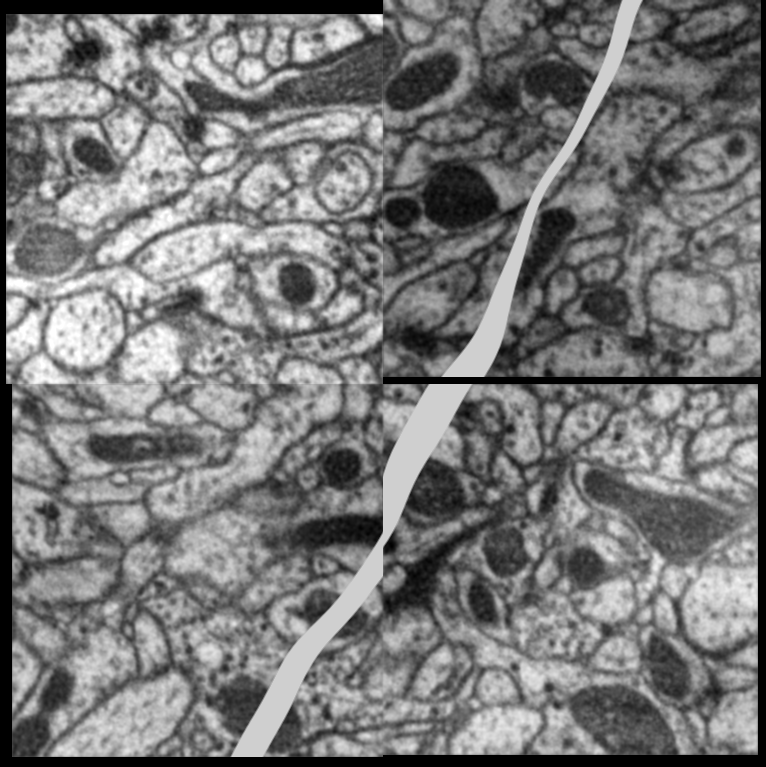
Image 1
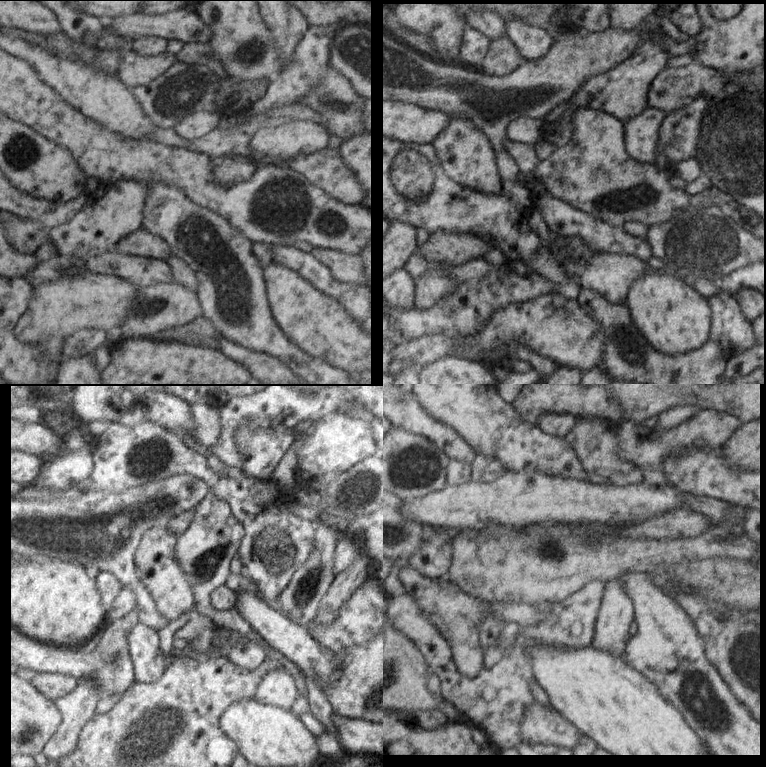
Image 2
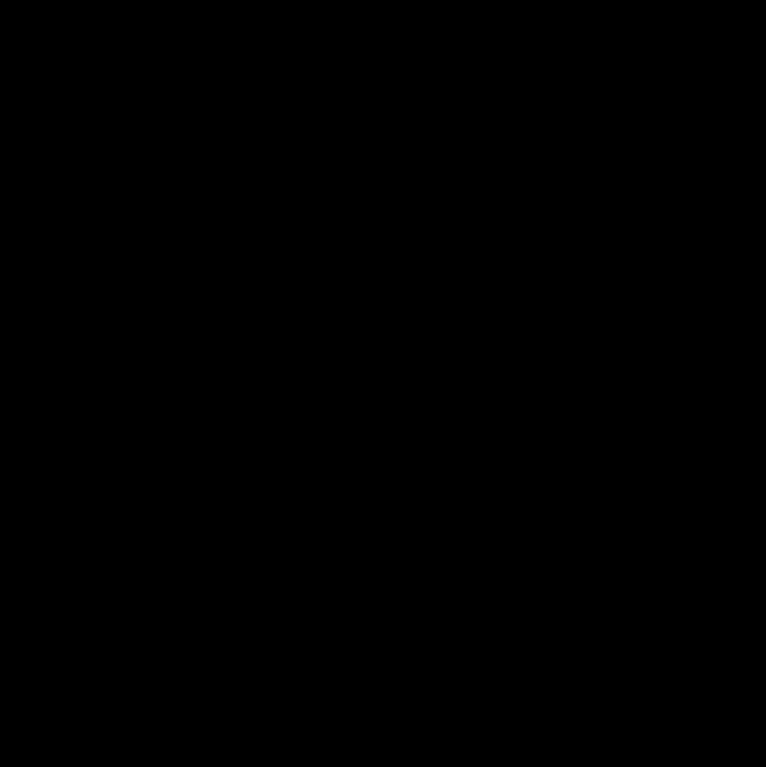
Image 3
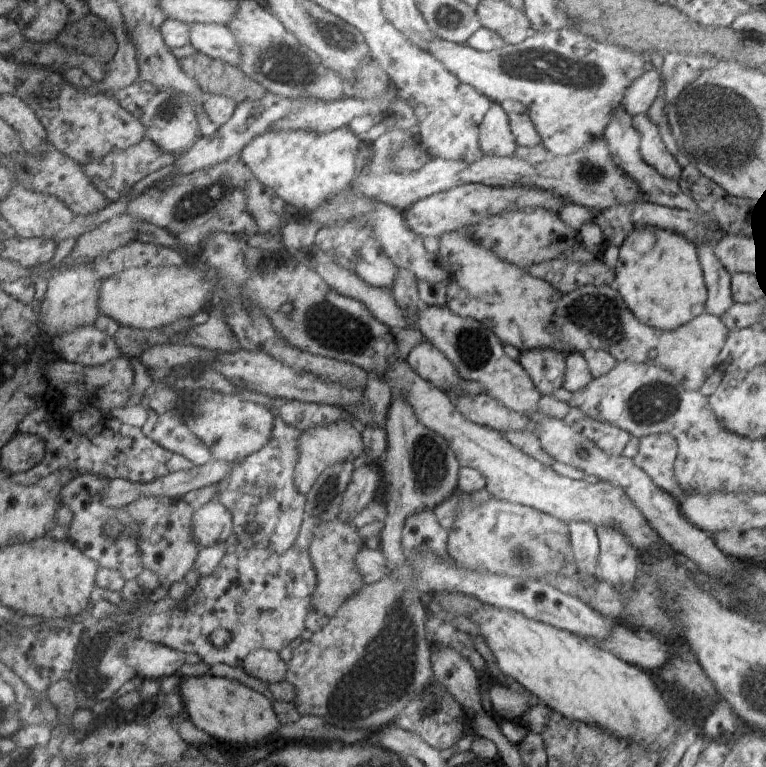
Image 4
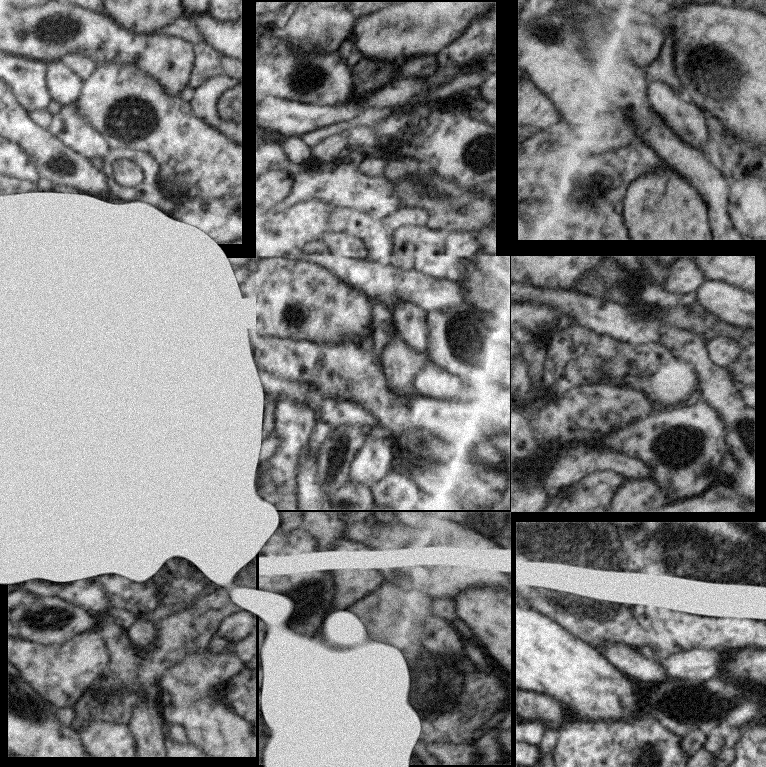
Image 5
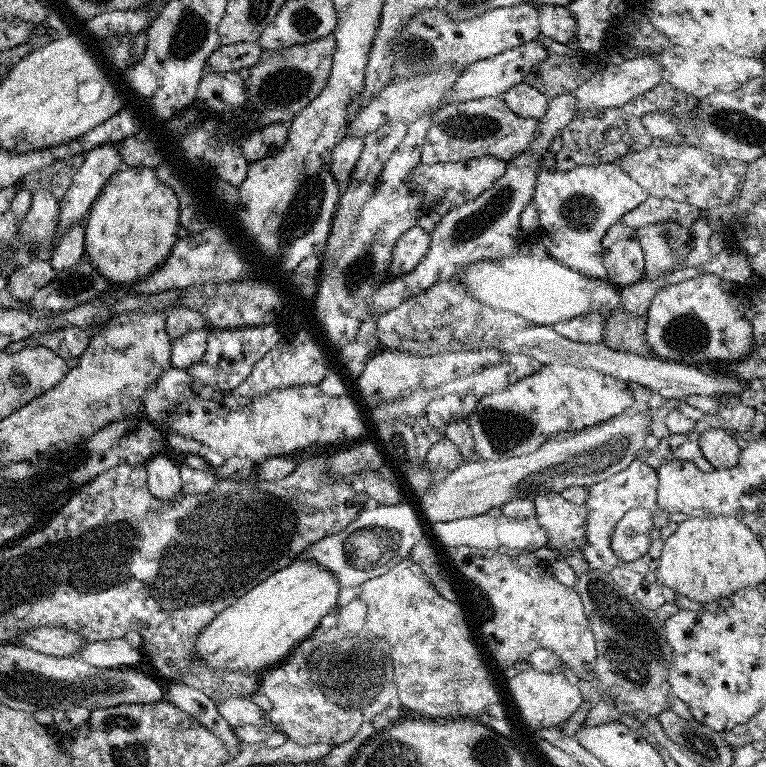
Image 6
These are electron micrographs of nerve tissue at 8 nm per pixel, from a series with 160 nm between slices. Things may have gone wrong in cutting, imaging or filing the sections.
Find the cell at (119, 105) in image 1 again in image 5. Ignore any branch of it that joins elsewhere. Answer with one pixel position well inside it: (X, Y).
(690, 122)

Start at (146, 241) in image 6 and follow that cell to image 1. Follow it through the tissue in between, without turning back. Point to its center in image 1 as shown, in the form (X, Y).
(81, 332)

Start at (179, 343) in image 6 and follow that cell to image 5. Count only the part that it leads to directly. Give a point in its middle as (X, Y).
(66, 87)

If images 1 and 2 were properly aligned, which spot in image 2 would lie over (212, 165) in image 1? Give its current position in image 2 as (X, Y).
(541, 163)

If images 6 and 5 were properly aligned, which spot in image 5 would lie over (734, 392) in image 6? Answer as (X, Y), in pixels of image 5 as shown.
(261, 131)

